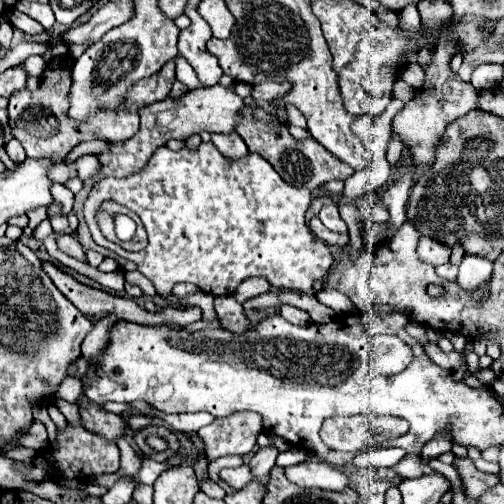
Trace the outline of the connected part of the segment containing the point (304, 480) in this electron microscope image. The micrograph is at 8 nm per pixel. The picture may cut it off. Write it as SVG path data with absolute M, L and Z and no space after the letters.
M310 460L310 462L296 464L296 466L286 466L284 474L290 482L294 482L302 488L320 488L320 490L340 492L350 486L350 480L346 474L342 474L334 466L320 462L320 460Z

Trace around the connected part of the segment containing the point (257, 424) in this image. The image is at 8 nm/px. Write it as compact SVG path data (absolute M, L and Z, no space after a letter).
M234 412L224 418L216 418L210 426L200 428L208 462L238 454L244 456L256 446L258 434L262 434L262 416L256 412Z

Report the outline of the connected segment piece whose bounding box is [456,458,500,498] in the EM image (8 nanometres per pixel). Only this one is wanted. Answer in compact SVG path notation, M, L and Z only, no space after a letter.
M456 458L456 466L458 466L462 482L466 484L466 494L470 494L472 498L480 498L488 488L492 488L500 482L498 476L476 470L476 466L470 458Z

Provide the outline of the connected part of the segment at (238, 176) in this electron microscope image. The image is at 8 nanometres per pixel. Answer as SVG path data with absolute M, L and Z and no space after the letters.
M202 142L196 150L188 150L184 146L180 152L172 152L170 148L160 146L140 172L124 180L102 178L92 186L84 202L86 224L88 216L90 222L94 222L96 206L100 206L104 200L124 204L140 216L148 232L148 246L140 252L126 252L110 242L104 242L102 234L92 234L92 238L98 246L138 264L138 272L142 272L154 284L158 294L170 294L174 284L190 282L212 296L230 296L240 286L240 282L250 276L264 276L274 288L294 288L308 294L334 264L330 248L312 236L304 220L304 214L310 206L310 190L284 184L278 172L254 152L248 152L240 160L228 160L210 142Z

